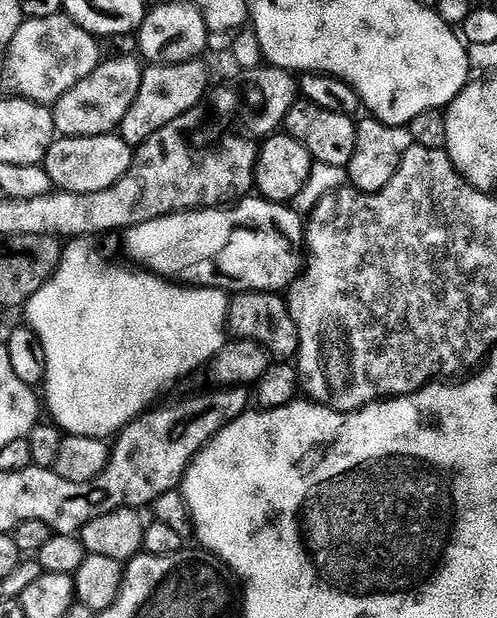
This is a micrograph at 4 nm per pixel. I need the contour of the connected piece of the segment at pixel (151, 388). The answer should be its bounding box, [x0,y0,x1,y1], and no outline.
[22,235,230,435]

